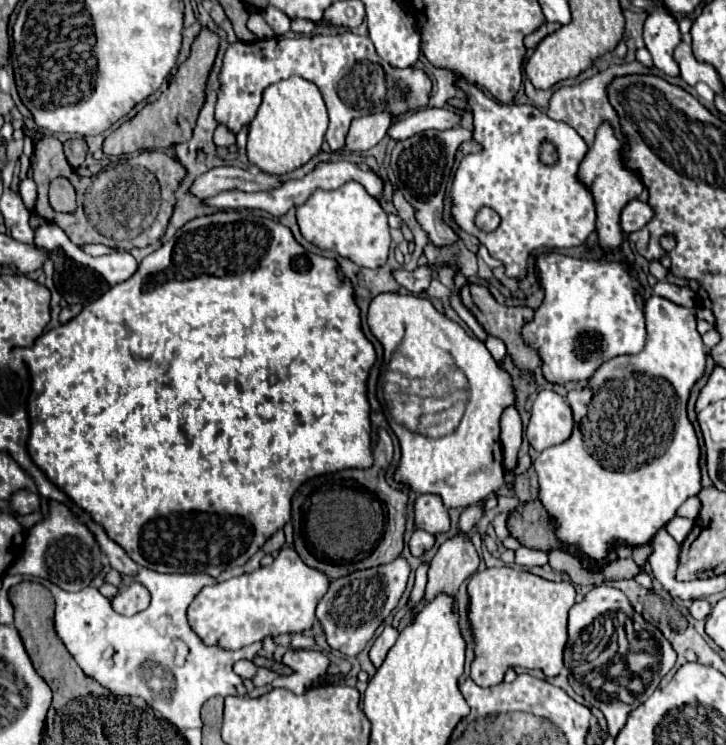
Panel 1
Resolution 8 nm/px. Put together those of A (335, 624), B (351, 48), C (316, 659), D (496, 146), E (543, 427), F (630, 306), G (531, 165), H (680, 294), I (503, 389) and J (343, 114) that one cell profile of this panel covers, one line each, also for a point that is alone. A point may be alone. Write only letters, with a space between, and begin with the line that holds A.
A
B J
C
D G
E
F
H
I

